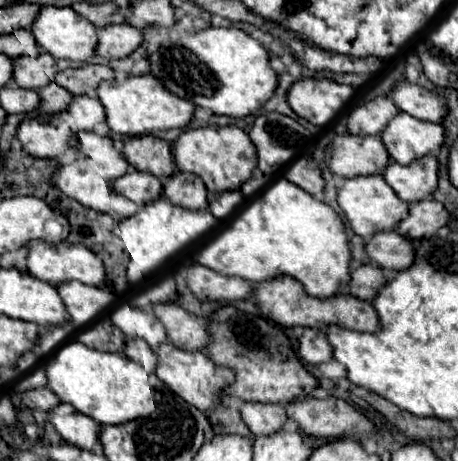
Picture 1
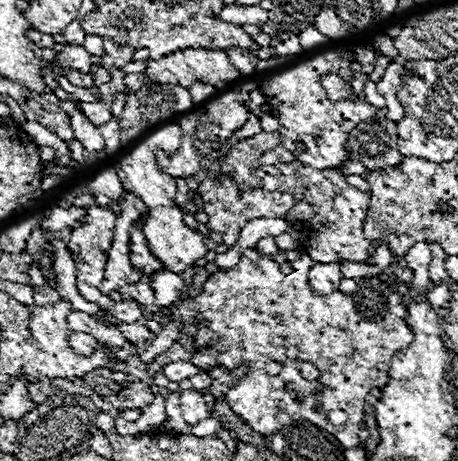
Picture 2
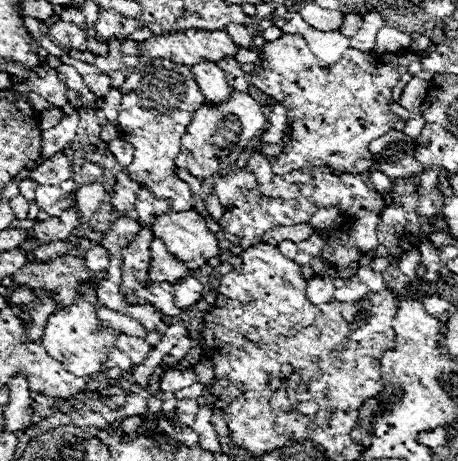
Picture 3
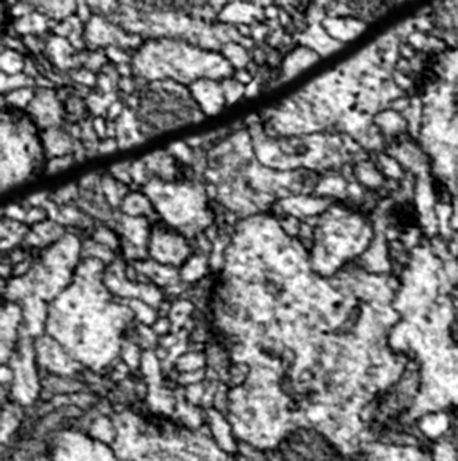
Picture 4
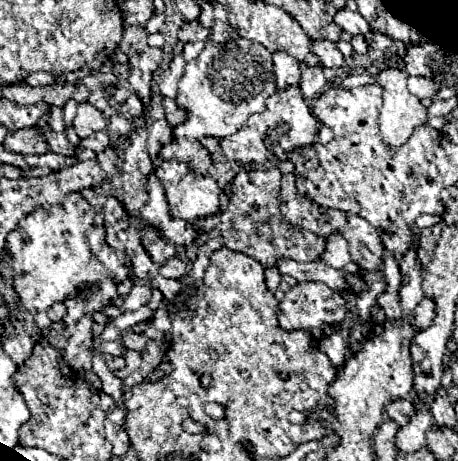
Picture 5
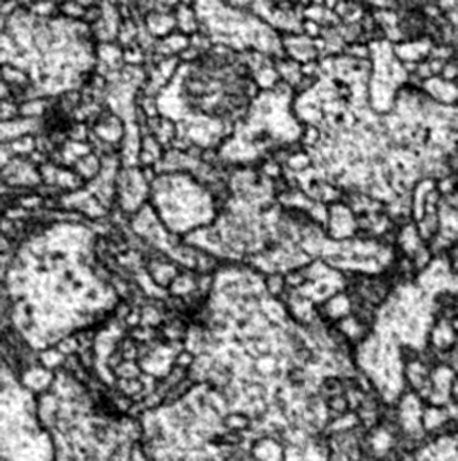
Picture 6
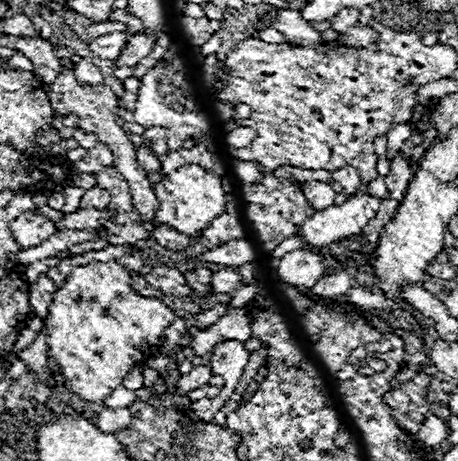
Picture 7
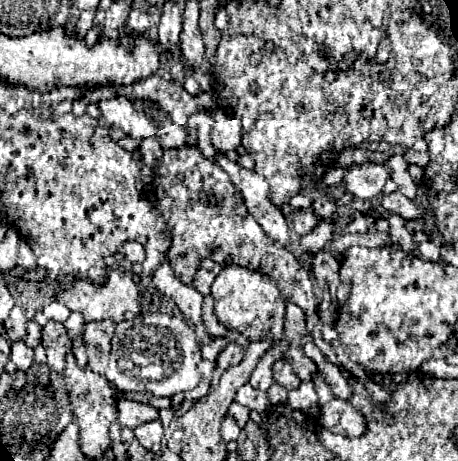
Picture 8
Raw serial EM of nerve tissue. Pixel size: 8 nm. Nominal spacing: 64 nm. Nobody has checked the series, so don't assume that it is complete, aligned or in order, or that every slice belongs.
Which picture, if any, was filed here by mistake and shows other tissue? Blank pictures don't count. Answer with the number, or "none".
1

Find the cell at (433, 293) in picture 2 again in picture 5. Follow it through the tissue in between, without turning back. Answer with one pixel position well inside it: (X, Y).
(401, 413)

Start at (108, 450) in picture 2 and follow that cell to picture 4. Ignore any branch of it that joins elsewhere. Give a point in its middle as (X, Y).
(102, 429)

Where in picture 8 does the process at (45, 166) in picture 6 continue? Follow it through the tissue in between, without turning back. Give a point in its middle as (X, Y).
(247, 301)

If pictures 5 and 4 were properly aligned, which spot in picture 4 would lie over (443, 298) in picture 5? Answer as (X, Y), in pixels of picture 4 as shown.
(453, 172)

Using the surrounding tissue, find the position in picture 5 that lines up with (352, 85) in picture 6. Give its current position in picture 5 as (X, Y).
(367, 112)

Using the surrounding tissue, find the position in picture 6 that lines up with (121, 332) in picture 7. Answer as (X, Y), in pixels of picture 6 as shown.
(74, 296)

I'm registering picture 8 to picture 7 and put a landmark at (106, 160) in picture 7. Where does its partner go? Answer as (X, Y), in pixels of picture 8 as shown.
(253, 385)

